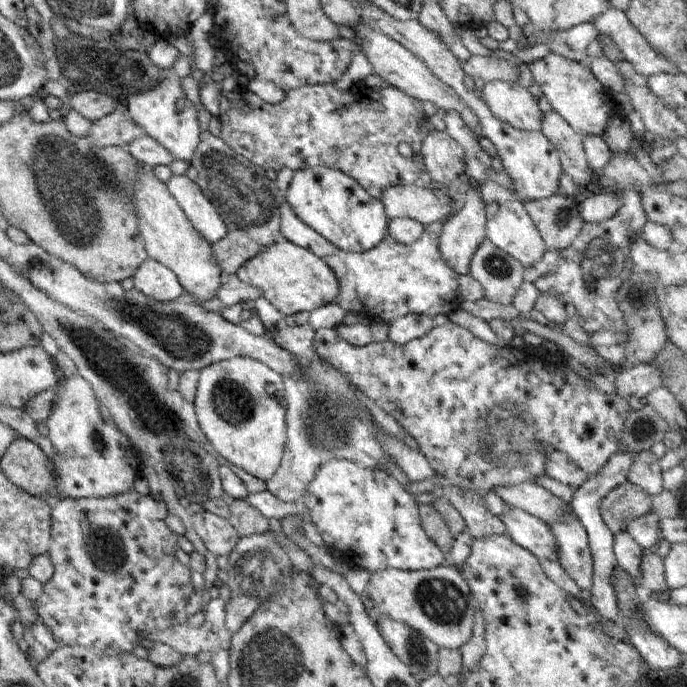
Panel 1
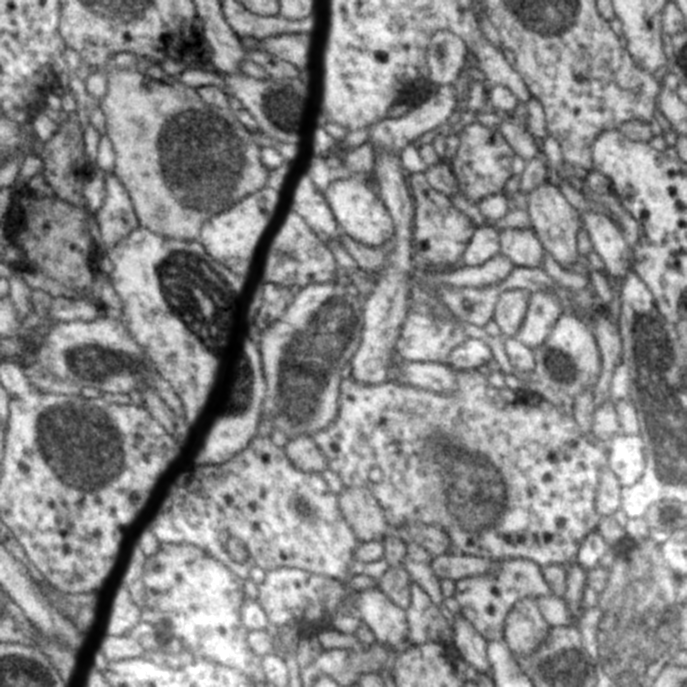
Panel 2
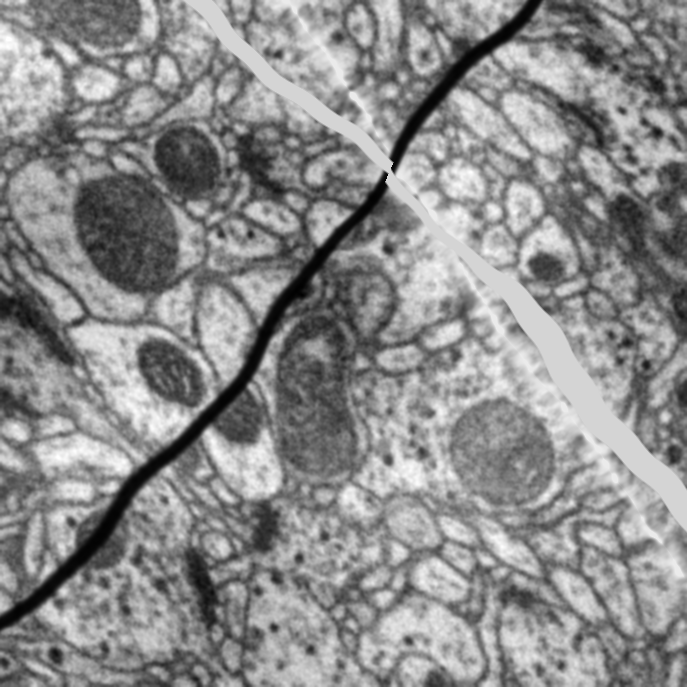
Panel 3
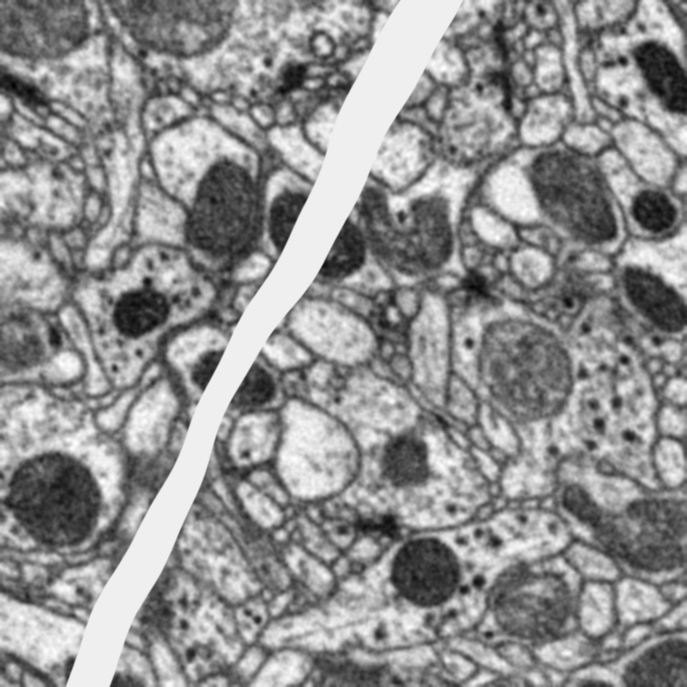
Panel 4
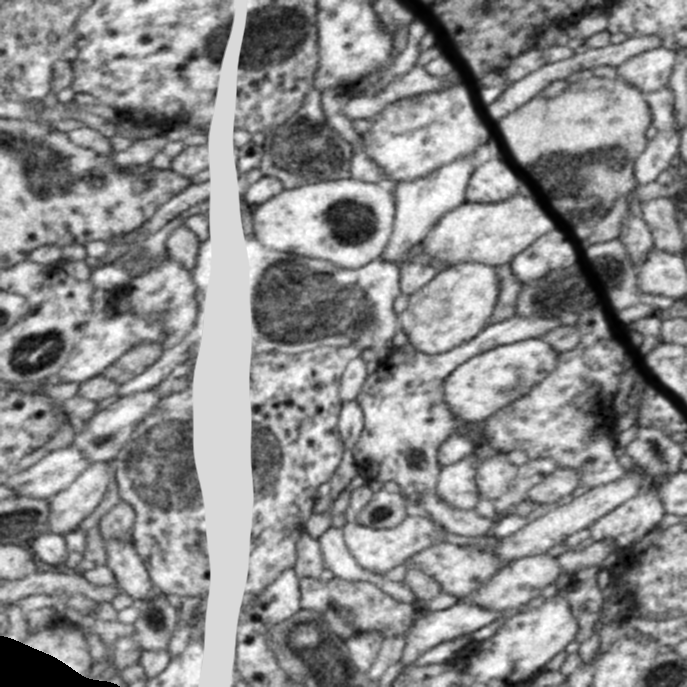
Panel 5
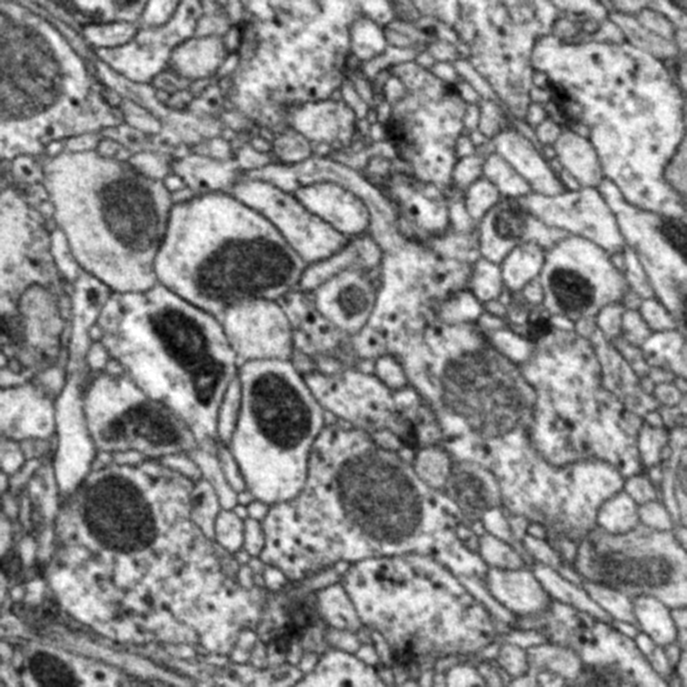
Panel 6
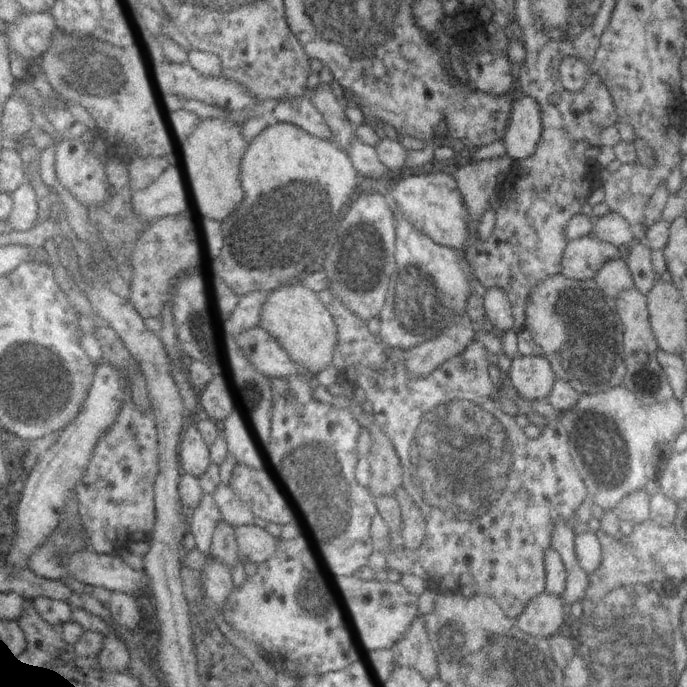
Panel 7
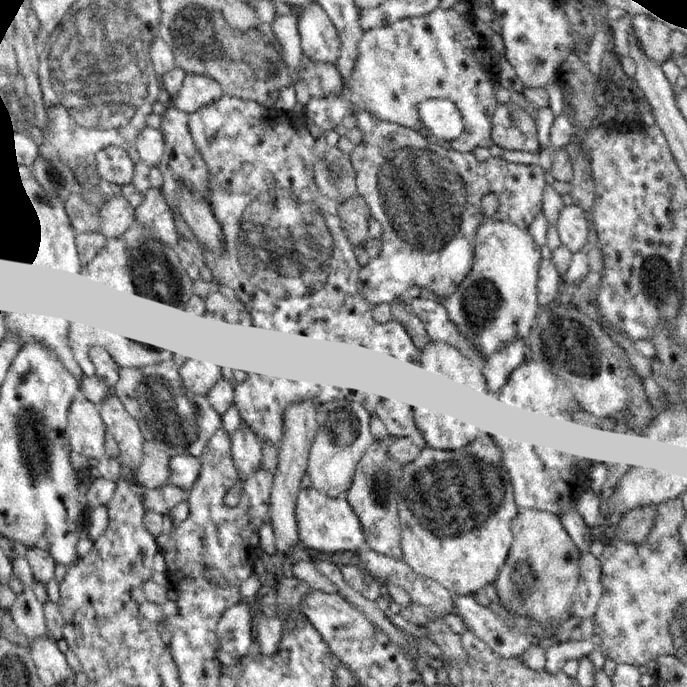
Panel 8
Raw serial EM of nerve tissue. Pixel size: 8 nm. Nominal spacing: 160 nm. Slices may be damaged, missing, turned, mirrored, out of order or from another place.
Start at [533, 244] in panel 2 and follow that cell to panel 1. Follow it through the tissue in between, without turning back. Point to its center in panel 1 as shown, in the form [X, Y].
[358, 132]

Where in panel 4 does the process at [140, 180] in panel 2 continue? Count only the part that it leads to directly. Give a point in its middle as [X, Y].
[157, 219]

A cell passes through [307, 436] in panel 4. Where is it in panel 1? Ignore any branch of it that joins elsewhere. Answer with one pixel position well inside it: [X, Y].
[241, 403]

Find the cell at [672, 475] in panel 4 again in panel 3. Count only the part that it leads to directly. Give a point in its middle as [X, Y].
[610, 578]

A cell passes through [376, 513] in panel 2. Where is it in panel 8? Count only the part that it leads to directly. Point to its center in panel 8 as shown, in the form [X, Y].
[354, 215]

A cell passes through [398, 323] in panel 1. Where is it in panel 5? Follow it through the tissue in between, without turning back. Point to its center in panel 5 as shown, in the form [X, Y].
[350, 423]

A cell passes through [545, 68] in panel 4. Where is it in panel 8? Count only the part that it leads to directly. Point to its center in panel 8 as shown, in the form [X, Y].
[161, 500]

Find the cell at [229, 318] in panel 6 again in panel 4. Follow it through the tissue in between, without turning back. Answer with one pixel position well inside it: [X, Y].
[329, 332]

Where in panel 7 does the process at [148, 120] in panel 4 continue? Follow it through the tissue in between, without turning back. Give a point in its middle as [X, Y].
[299, 112]

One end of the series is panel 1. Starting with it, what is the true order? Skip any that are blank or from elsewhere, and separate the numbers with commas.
1, 5, 3, 2, 6, 8, 7, 4

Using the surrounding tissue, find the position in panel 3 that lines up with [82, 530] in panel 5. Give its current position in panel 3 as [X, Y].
[592, 520]

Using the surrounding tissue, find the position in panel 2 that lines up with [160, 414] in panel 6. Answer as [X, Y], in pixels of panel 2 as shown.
[167, 371]

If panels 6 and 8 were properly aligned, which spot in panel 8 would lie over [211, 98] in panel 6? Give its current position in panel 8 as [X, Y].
[401, 663]

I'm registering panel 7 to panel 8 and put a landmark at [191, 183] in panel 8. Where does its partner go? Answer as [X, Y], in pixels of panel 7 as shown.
[546, 523]

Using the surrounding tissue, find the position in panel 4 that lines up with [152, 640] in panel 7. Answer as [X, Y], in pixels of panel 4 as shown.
[312, 682]

